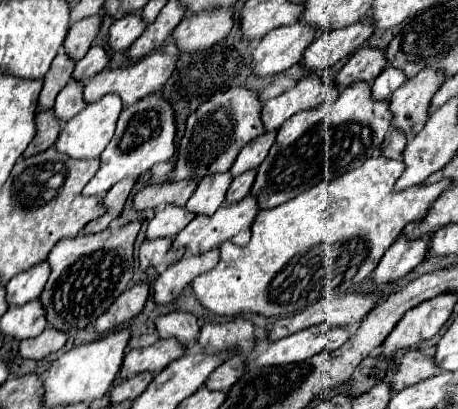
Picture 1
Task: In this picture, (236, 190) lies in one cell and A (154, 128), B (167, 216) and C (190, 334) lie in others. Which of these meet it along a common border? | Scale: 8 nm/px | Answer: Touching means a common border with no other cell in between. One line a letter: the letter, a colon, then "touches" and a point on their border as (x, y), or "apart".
A: apart
B: apart
C: apart

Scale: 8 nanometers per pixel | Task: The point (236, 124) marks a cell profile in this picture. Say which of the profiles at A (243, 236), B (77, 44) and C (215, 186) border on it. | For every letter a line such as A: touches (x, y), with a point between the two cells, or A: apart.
A: apart
B: apart
C: touches (213, 173)

